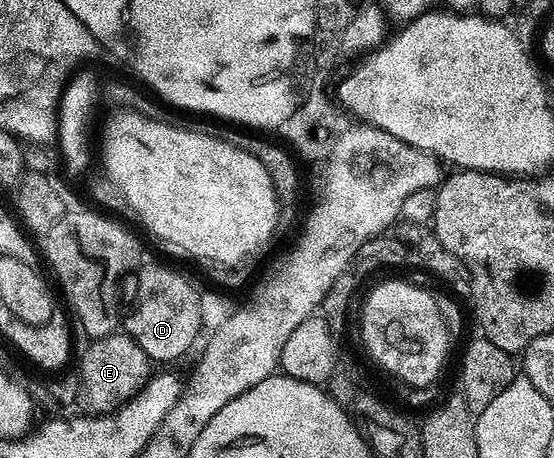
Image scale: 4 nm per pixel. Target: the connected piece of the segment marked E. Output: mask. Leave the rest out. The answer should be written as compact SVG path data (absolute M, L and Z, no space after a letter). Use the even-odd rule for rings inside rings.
M125 333L95 338L88 344L80 361L80 377L76 379L77 406L90 415L111 412L145 384L150 373L150 360L144 355L143 349Z

